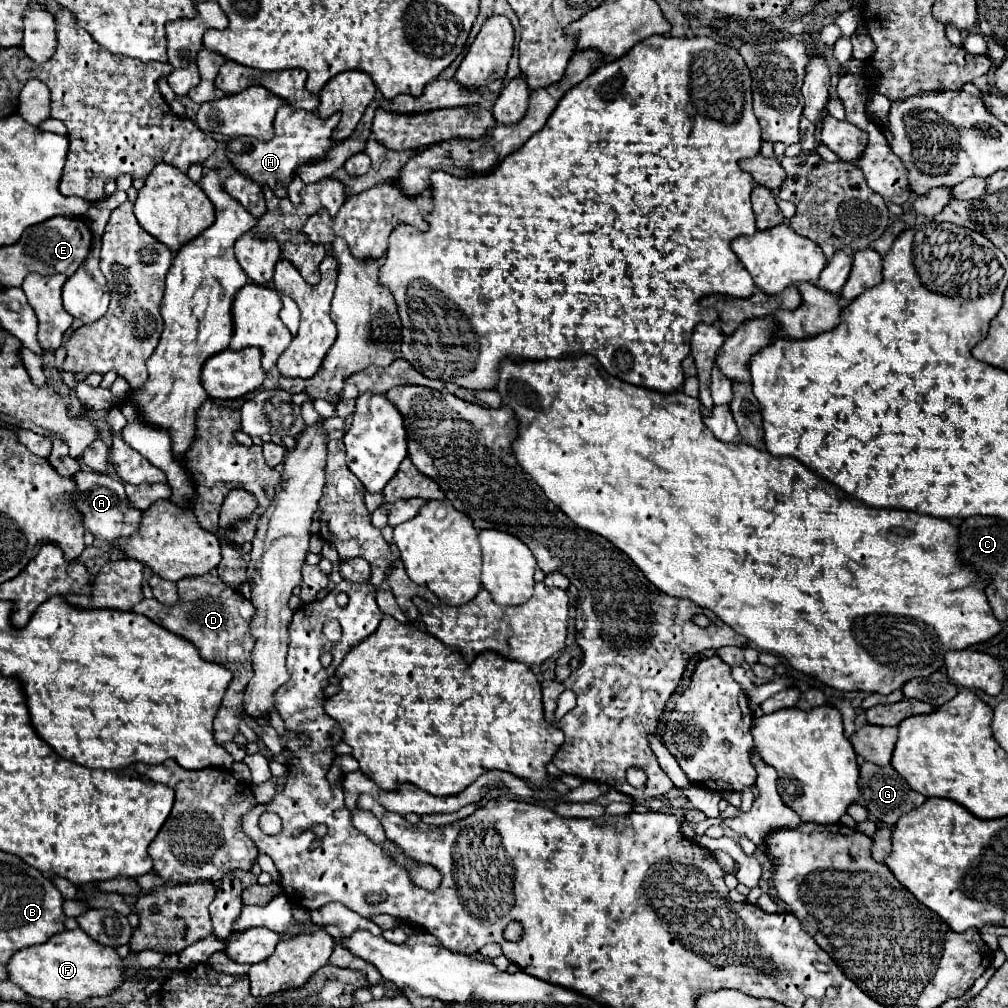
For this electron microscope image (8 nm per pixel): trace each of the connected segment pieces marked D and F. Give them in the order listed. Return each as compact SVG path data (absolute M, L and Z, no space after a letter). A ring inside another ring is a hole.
M216 575L188 577L188 579L178 581L178 595L180 595L180 601L172 607L162 605L156 599L144 599L144 601L136 603L136 607L132 607L132 611L148 617L154 623L166 627L168 631L188 639L190 643L194 643L198 647L200 655L206 661L218 663L232 671L232 675L234 675L232 683L228 685L228 691L222 699L222 705L214 719L216 743L224 745L224 743L232 741L234 735L238 733L238 723L242 721L242 715L244 715L244 709L242 709L244 687L248 685L248 681L254 675L252 663L250 663L250 651L254 647L254 639L250 635L250 619L252 619L254 607L236 589L230 589L228 585L220 583ZM206 585L210 589L206 589Z
M82 929L62 931L44 945L20 949L8 963L10 981L22 987L32 997L50 1001L66 999L70 1003L82 1003L90 997L110 995L126 981L124 959L112 947L104 947L90 939Z

